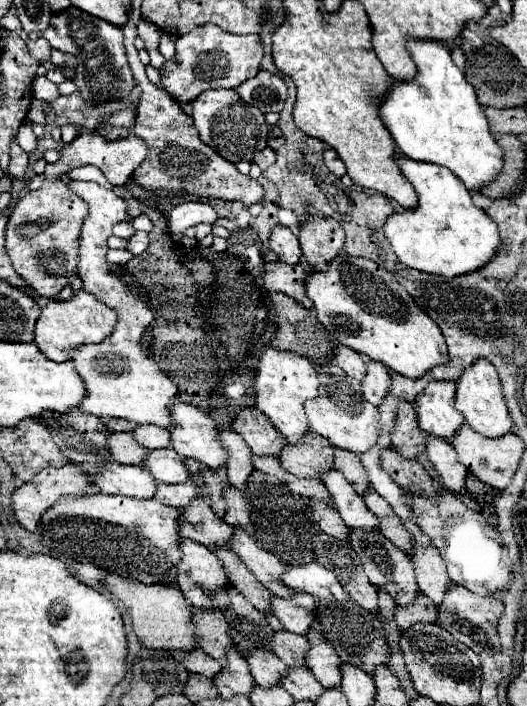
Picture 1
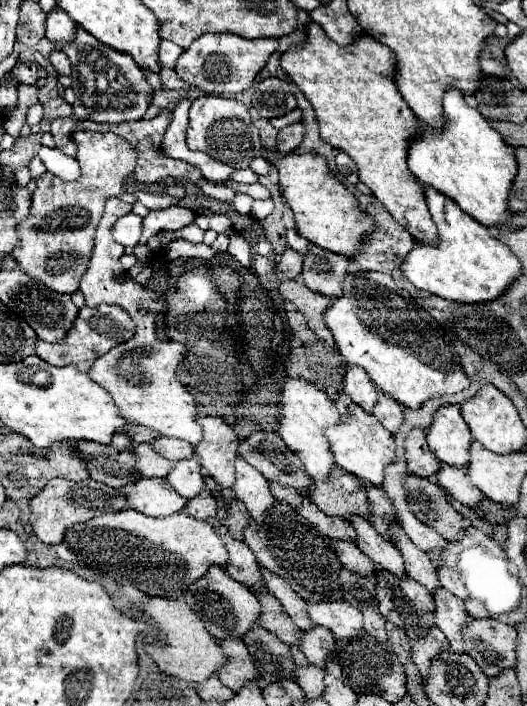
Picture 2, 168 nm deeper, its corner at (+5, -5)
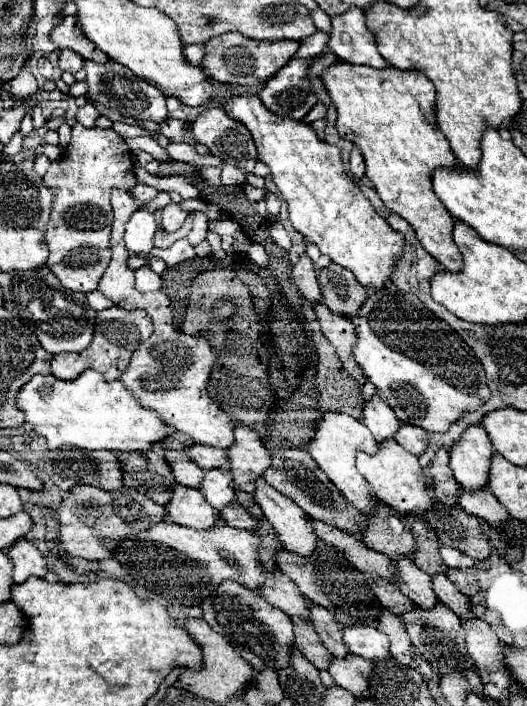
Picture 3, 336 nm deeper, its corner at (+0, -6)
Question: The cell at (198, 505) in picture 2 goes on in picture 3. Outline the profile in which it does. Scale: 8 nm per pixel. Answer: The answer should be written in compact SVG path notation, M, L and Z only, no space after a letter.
M233 503L233 507L227 507L225 511L221 511L221 519L225 519L225 523L233 525L233 527L241 527L241 529L249 529L249 531L259 529L259 519L255 519L239 503Z

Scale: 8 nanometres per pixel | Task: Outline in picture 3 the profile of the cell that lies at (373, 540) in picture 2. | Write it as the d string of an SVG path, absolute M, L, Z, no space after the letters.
M401 559L401 563L395 563L397 573L401 573L401 583L397 587L417 605L425 609L433 609L439 599L433 591L433 581L431 575L421 571L411 559Z

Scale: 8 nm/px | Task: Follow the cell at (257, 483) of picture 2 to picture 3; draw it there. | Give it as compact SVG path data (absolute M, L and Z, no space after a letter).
M257 479L257 491L253 497L289 551L305 557L313 555L319 537L309 523L309 515L305 515L297 503L275 491L269 483L265 483L265 479Z

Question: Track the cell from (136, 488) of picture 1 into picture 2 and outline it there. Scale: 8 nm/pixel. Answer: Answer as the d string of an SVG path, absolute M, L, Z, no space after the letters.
M138 478L134 484L128 484L124 496L128 508L146 516L168 516L180 512L186 504L164 478Z

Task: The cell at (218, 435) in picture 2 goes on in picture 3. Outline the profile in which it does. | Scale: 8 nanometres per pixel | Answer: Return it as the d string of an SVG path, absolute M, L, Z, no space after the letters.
M235 427L235 445L227 449L233 479L237 489L253 493L255 479L263 477L265 469L271 467L271 453L267 451L261 435L249 427Z

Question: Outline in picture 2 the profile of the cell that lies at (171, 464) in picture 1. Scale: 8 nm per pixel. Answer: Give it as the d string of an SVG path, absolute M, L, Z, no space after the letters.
M196 458L178 460L164 480L168 480L168 484L184 498L192 498L204 488L204 472Z

